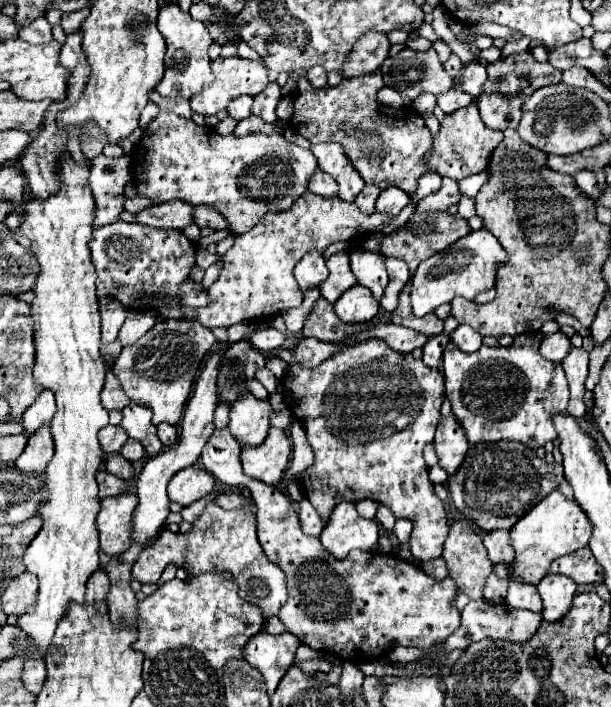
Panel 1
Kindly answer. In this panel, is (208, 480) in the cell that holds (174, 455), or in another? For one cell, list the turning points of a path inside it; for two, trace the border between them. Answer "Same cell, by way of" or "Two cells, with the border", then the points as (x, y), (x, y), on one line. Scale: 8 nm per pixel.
Two cells, with the border (171, 502), (168, 495), (168, 485), (171, 478), (174, 478), (175, 474), (181, 470), (199, 464)

